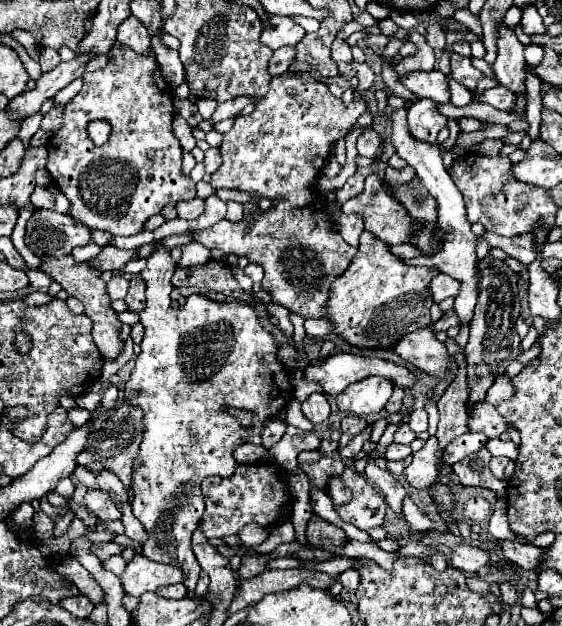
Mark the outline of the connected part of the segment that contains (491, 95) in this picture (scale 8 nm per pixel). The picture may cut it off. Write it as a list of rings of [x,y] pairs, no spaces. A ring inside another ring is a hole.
[[[496,86],[496,88],[484,90],[482,94],[478,94],[476,90],[472,90],[472,96],[474,96],[474,100],[490,104],[490,106],[494,106],[498,110],[510,110],[512,104],[516,102],[516,96],[508,88],[504,88],[504,86]]]

